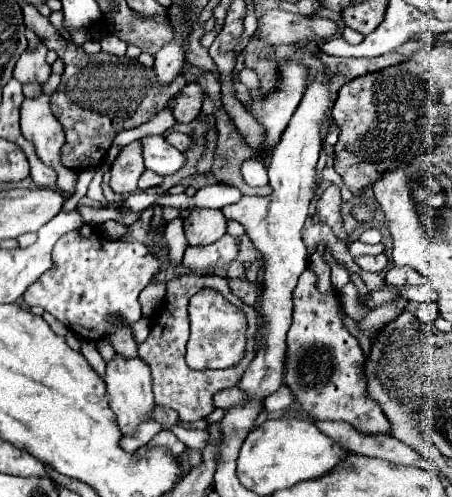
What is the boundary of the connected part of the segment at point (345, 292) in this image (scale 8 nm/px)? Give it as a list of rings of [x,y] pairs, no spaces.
[[[352,282],[347,283],[339,294],[345,313],[348,313],[352,319],[358,319],[358,317],[366,315],[368,308],[358,303],[358,291]]]

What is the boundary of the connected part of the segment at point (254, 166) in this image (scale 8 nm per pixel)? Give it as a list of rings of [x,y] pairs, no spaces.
[[[250,158],[248,161],[244,161],[242,167],[240,167],[240,171],[242,171],[244,181],[250,187],[260,187],[260,185],[266,185],[266,181],[268,181],[266,167],[258,159]]]

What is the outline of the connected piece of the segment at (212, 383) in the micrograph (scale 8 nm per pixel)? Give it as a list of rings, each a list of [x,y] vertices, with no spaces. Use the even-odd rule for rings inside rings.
[[[182,275],[176,277],[172,281],[168,281],[166,289],[166,299],[162,303],[160,315],[156,317],[150,335],[144,343],[138,345],[138,357],[144,359],[150,369],[152,369],[152,379],[154,379],[154,395],[156,395],[156,405],[166,405],[178,411],[180,421],[184,423],[192,423],[196,419],[204,419],[206,415],[210,415],[214,411],[214,393],[226,387],[234,387],[240,377],[244,375],[244,371],[248,369],[248,363],[252,361],[252,355],[256,351],[256,333],[260,327],[260,319],[258,319],[258,311],[254,307],[244,307],[244,315],[248,319],[248,331],[246,331],[246,351],[244,351],[244,361],[240,361],[234,367],[228,369],[202,369],[202,371],[194,371],[186,365],[186,341],[190,335],[190,319],[188,319],[188,303],[190,297],[196,295],[198,291],[212,287],[216,291],[220,291],[226,299],[232,299],[232,291],[228,289],[228,281],[224,277],[218,275]]]

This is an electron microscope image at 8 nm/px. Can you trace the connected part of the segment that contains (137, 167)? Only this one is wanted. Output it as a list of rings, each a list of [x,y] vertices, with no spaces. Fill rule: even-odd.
[[[132,141],[122,149],[118,159],[112,165],[112,177],[110,177],[110,187],[114,193],[120,195],[130,195],[136,191],[136,183],[140,175],[144,173],[144,157],[142,157],[142,143]]]

